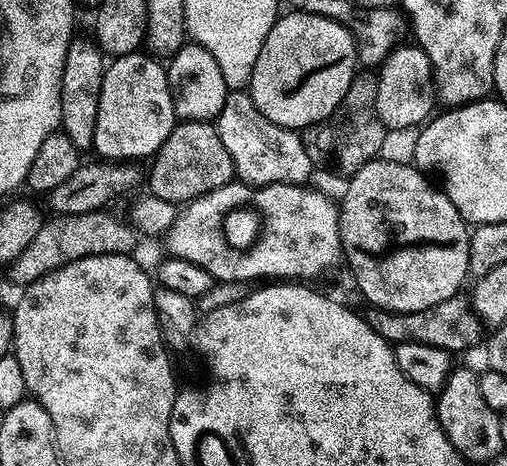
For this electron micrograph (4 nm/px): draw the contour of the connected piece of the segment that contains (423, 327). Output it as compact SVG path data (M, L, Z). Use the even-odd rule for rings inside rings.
M464 295L451 297L442 303L434 303L434 307L426 307L426 311L414 311L413 313L387 313L385 309L375 307L368 307L365 310L362 313L364 321L370 323L370 327L374 327L374 331L378 331L378 335L382 335L382 339L386 339L393 347L413 341L414 343L426 343L426 347L442 347L448 353L459 355L463 349L470 348L479 339L482 327L479 318L472 312L469 298Z

